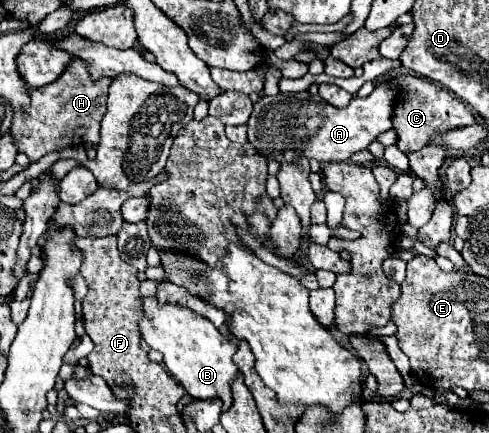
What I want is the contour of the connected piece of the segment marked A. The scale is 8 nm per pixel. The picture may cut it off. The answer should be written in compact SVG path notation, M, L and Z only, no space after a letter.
M382 83L376 85L368 97L354 97L348 107L342 109L324 103L320 95L312 95L310 91L262 97L254 103L252 115L246 123L248 143L258 155L278 163L296 163L296 159L316 159L320 163L348 161L354 153L364 151L380 133L392 129L390 117L394 99L396 93Z

